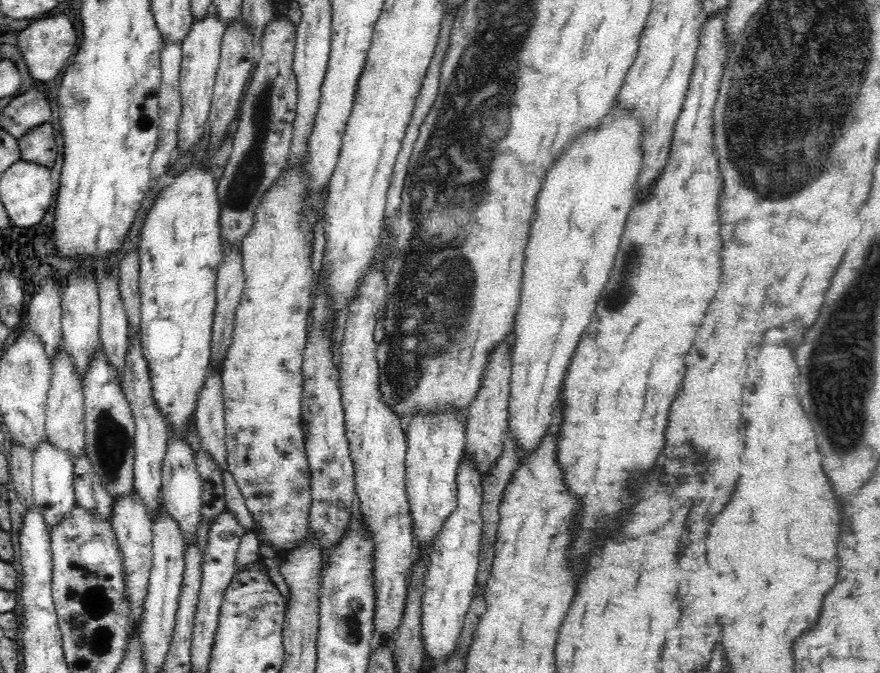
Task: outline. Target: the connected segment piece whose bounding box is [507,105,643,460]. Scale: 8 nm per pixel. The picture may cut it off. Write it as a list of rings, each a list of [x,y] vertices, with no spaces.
[[[617,105],[610,108],[609,114],[606,114],[605,118],[602,118],[598,130],[589,131],[586,134],[582,134],[582,138],[576,138],[571,146],[563,151],[561,158],[546,172],[546,179],[542,182],[541,196],[538,198],[538,202],[534,209],[534,220],[532,220],[532,226],[530,226],[530,237],[528,238],[528,246],[526,246],[526,256],[523,268],[523,280],[520,294],[520,306],[518,309],[518,316],[515,321],[515,335],[516,344],[513,346],[513,352],[511,354],[511,391],[509,398],[509,405],[507,406],[507,415],[509,421],[507,423],[507,432],[509,436],[513,438],[514,444],[518,444],[518,452],[522,454],[522,458],[530,457],[532,450],[537,450],[542,442],[542,438],[546,437],[546,430],[549,427],[558,422],[558,410],[559,402],[558,396],[560,396],[560,390],[563,387],[563,379],[565,378],[565,372],[567,366],[570,364],[572,357],[574,356],[576,347],[582,338],[582,333],[586,326],[588,326],[592,315],[594,314],[597,302],[599,301],[600,294],[609,278],[610,272],[614,265],[616,253],[618,252],[622,233],[625,229],[627,218],[629,217],[630,209],[636,203],[636,190],[635,182],[637,181],[639,170],[642,168],[643,154],[642,152],[642,128],[641,124],[637,122],[637,116],[631,114],[631,112],[623,112],[618,109]]]

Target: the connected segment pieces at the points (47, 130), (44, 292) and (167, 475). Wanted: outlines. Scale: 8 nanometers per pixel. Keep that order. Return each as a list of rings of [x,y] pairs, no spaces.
[[[50,122],[32,128],[19,139],[21,159],[52,169],[57,157],[56,135]]]
[[[44,278],[42,283],[42,288],[36,292],[36,296],[32,294],[27,304],[27,324],[43,344],[52,366],[62,341],[61,292],[53,278]]]
[[[170,436],[165,458],[162,460],[161,499],[163,508],[178,523],[185,546],[192,542],[192,536],[200,526],[202,491],[203,482],[197,469],[194,452],[183,440]]]

